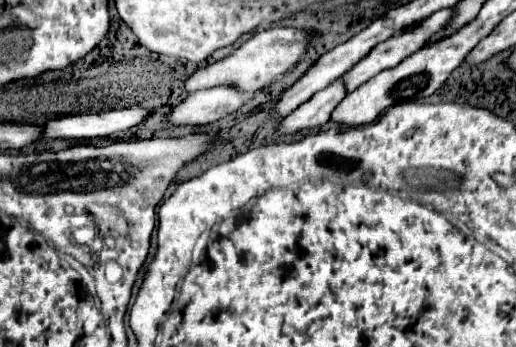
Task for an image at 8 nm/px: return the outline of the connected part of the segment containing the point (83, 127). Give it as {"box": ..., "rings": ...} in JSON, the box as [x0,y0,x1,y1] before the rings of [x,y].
{"box":[42,108,150,140],"rings":[[[124,108],[124,110],[112,110],[102,114],[76,114],[76,116],[64,116],[46,122],[42,140],[48,138],[100,138],[100,136],[112,136],[116,132],[124,132],[132,126],[142,124],[146,118],[150,118],[150,108]]]}

